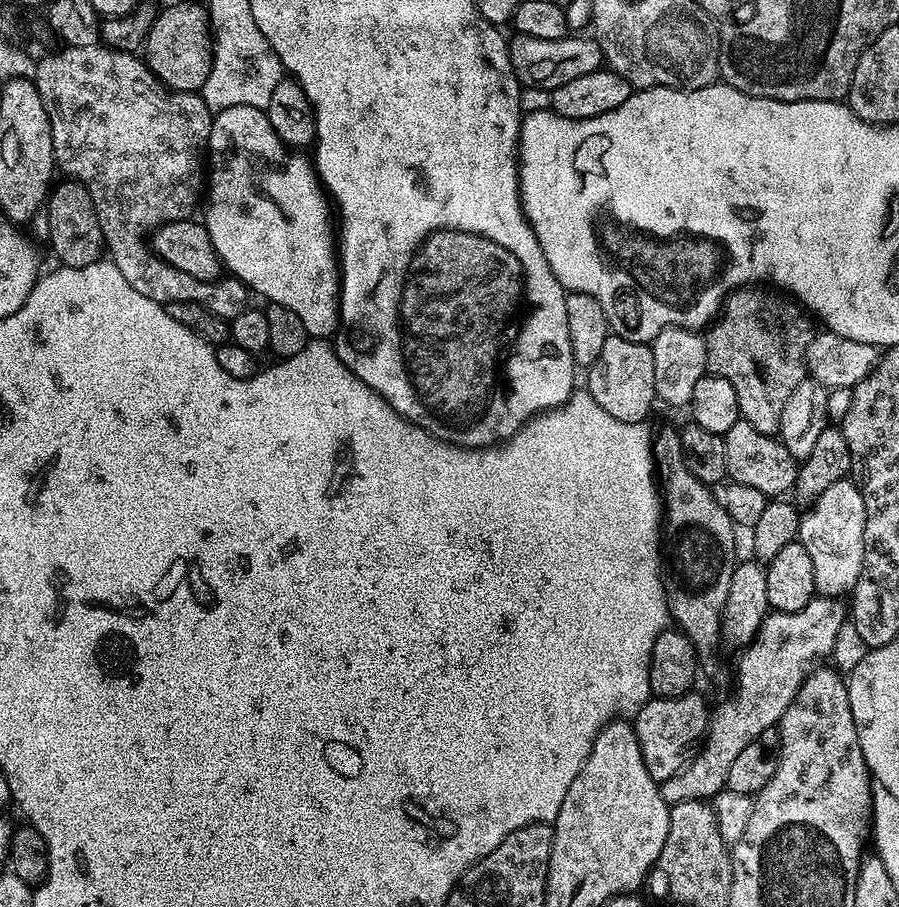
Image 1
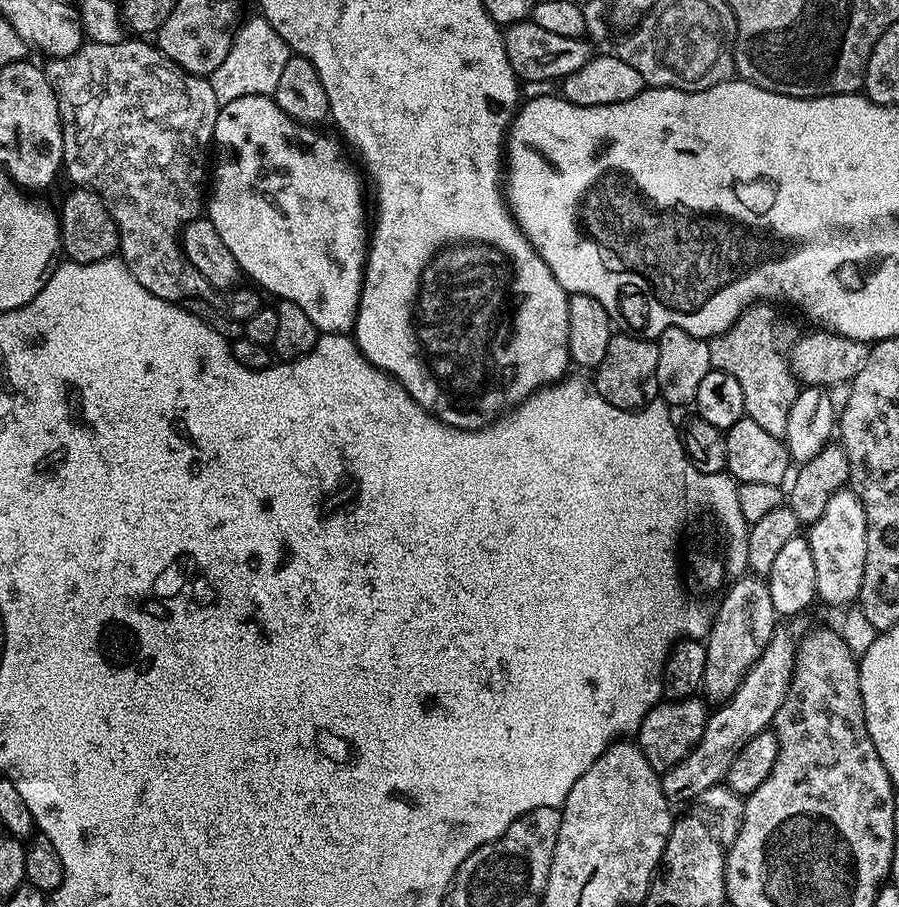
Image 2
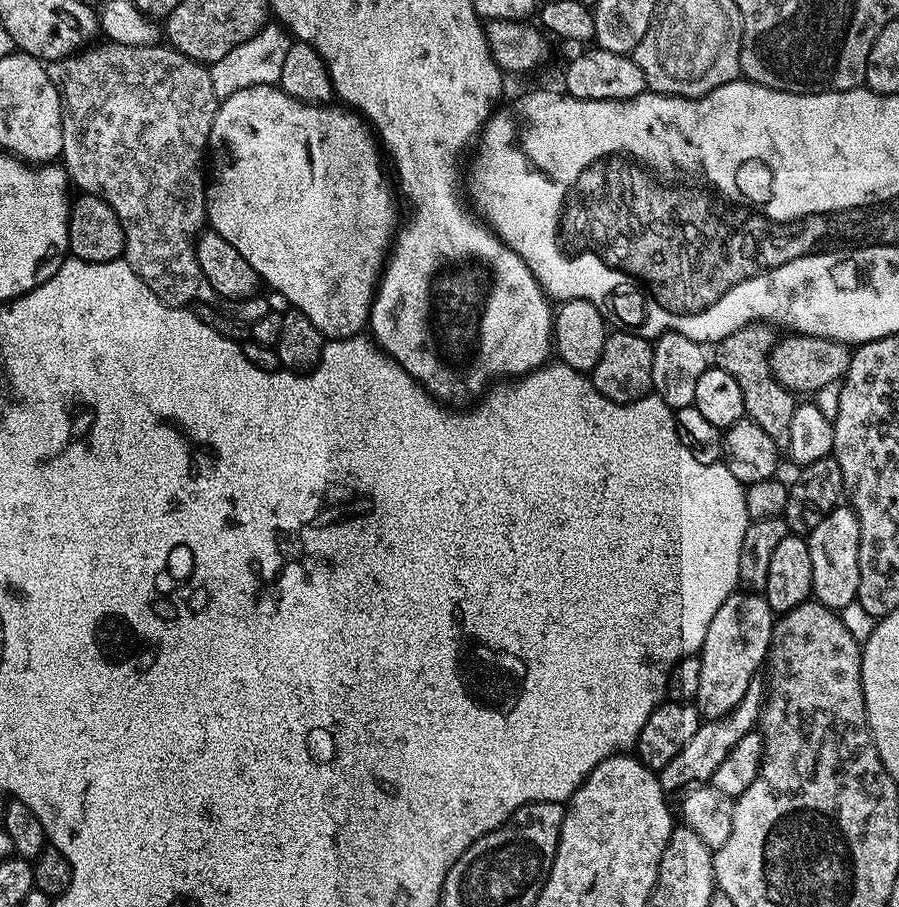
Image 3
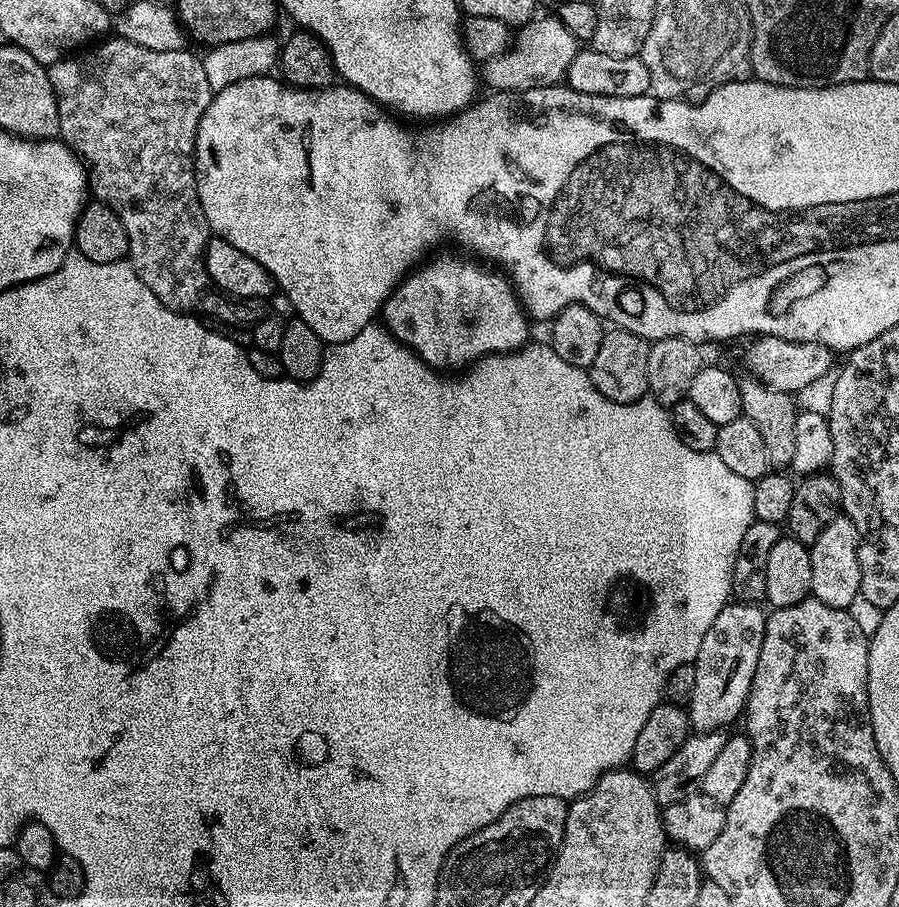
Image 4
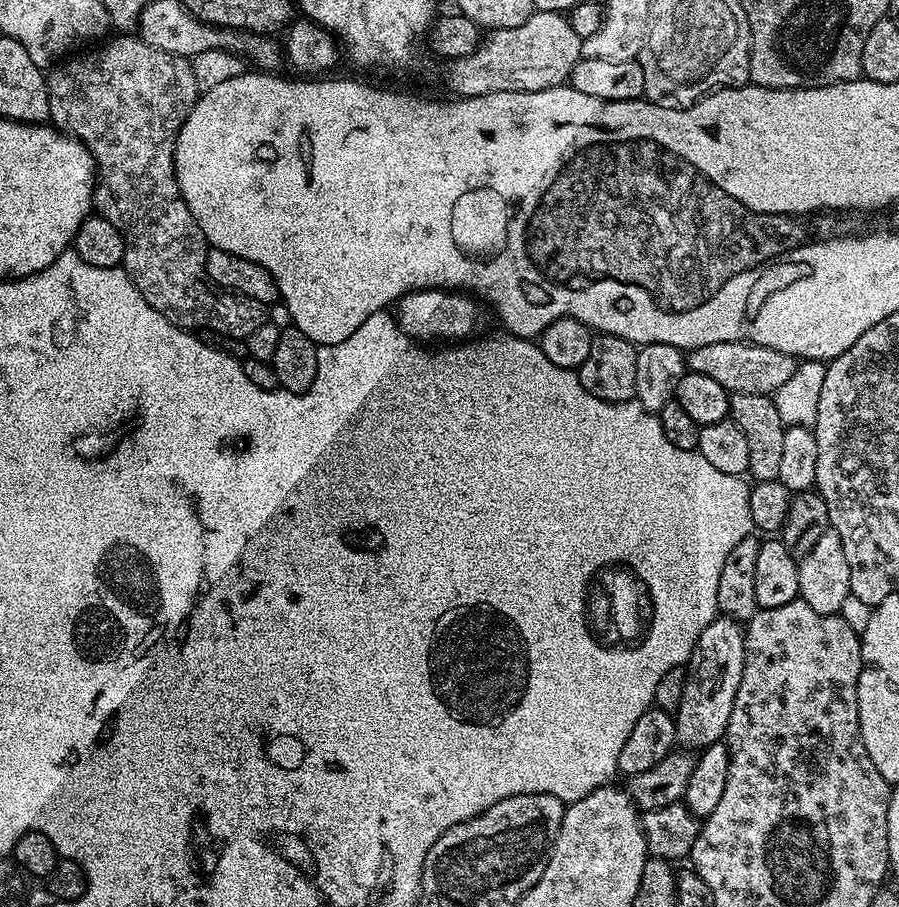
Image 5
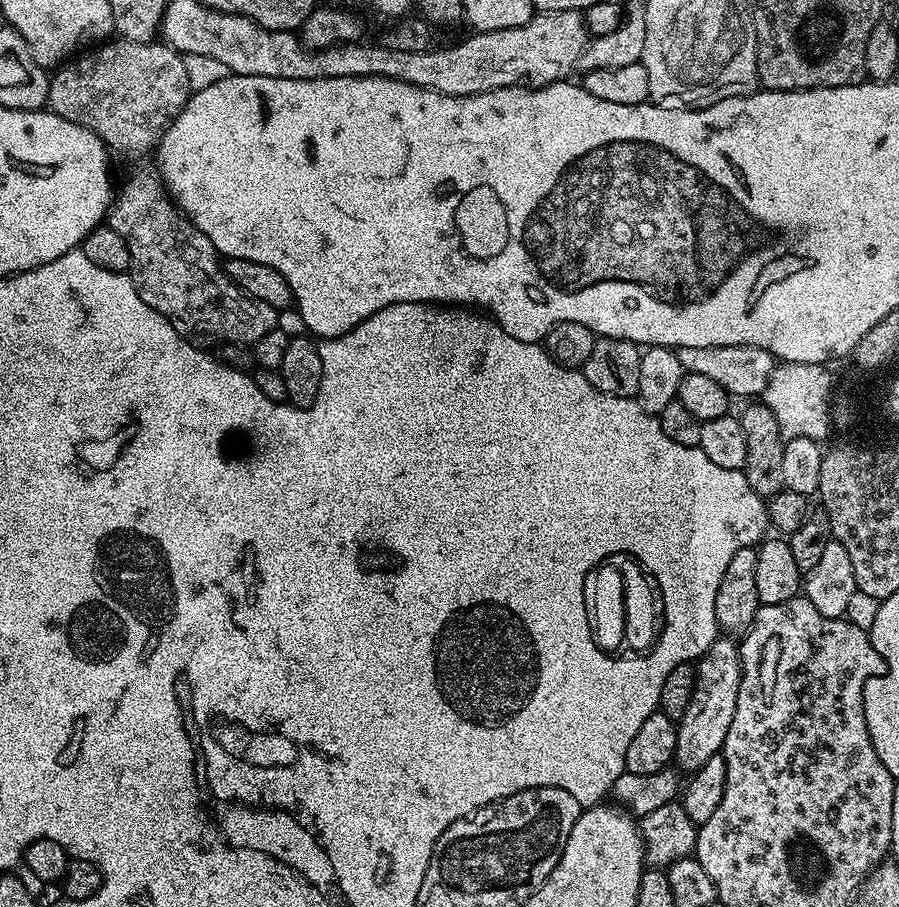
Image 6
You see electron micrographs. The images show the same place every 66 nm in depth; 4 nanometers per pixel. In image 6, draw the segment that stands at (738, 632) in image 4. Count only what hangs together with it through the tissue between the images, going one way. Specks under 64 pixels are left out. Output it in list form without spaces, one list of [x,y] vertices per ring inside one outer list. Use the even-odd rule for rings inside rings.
[[[717,638],[695,665],[694,694],[690,698],[690,706],[686,706],[686,714],[680,716],[676,725],[674,764],[681,773],[696,772],[706,766],[710,758],[721,755],[730,722],[734,722],[734,706],[740,689],[740,649],[737,641],[732,640],[735,639]]]

